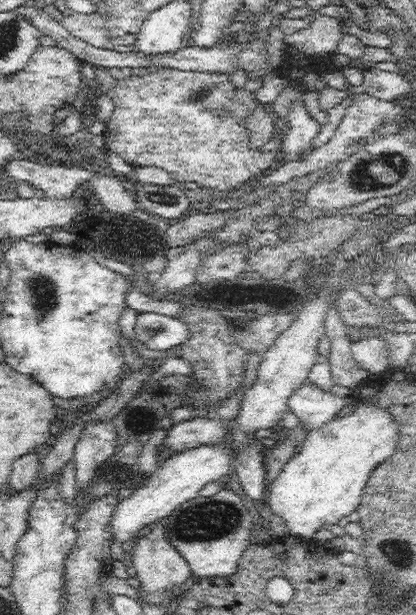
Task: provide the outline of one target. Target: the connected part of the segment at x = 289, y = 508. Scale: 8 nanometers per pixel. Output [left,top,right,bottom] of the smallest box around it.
[263,401,399,539]

